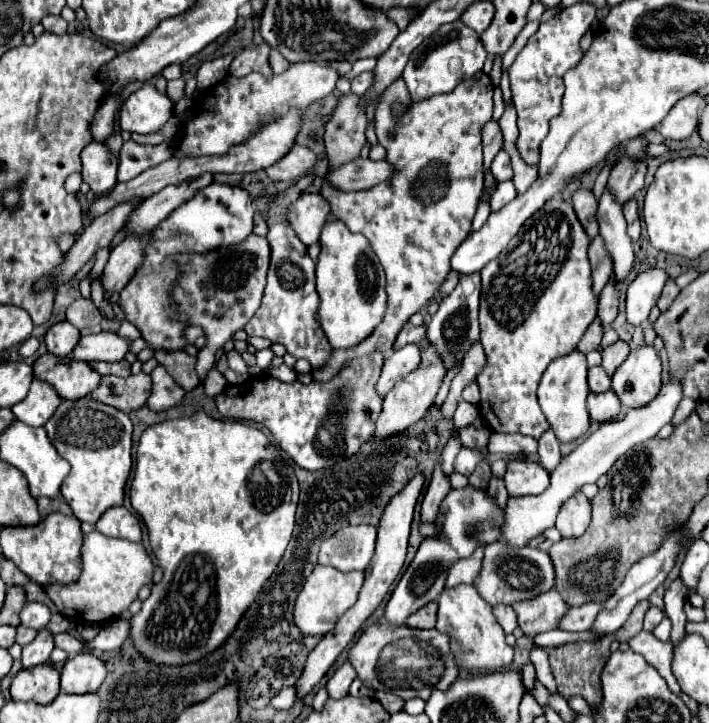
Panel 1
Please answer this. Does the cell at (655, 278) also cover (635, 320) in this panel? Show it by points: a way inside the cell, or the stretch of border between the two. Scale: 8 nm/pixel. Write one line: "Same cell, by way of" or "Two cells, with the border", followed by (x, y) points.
Same cell, by way of (633, 313)

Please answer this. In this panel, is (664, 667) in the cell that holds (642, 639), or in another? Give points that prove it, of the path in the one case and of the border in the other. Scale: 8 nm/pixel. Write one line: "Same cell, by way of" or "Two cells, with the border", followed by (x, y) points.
Same cell, by way of (657, 650)

